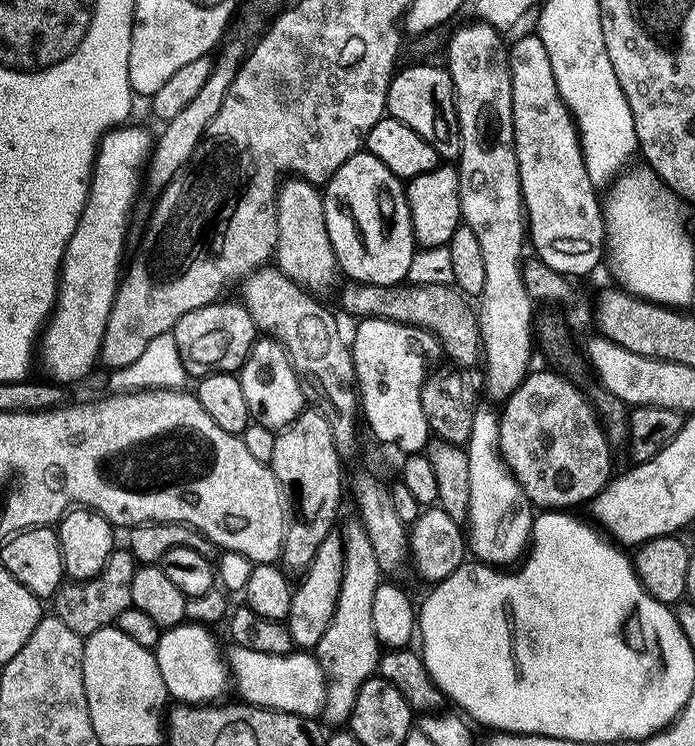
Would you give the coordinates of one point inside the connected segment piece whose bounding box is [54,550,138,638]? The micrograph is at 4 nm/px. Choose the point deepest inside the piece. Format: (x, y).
(87, 607)

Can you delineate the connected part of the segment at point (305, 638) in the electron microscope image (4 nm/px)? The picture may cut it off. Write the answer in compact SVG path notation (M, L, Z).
M333 530L326 542L322 542L314 562L303 573L301 580L304 581L298 584L292 594L292 605L286 623L292 635L292 643L297 649L316 649L326 635L326 630L330 630L330 622L334 622L334 614L338 610L338 598L342 598L345 562L343 535Z

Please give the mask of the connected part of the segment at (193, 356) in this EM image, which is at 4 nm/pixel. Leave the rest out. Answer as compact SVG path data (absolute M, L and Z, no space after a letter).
M215 302L186 314L178 322L174 335L178 342L178 354L182 354L182 366L186 366L193 381L199 382L215 372L239 373L256 345L258 329L243 303Z

